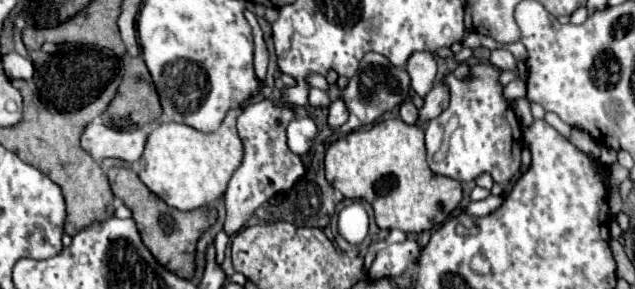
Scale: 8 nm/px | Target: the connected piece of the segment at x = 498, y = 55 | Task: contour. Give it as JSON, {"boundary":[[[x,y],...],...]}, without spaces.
{"boundary":[[[493,50],[491,52],[491,64],[499,70],[513,70],[513,72],[517,70],[517,62],[515,62],[513,54],[507,50]]]}

